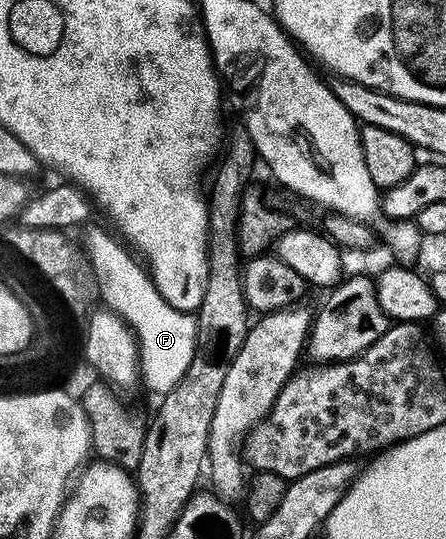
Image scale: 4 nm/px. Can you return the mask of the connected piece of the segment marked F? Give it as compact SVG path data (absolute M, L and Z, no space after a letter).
M87 223L81 229L83 232L80 244L94 268L98 296L106 303L103 305L109 311L117 312L122 321L134 331L138 340L141 383L147 384L158 394L168 393L184 378L185 371L192 362L194 348L197 346L196 319L191 313L173 308L158 293L153 275L131 255L127 245L109 227L101 228L94 223Z

